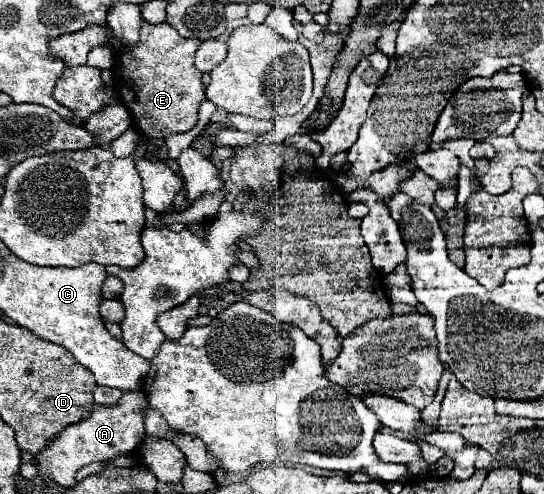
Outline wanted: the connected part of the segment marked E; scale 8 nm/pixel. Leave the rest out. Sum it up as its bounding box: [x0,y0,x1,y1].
[113,21,205,139]

